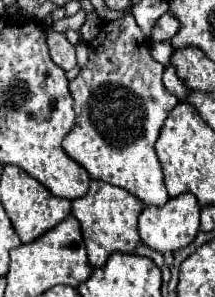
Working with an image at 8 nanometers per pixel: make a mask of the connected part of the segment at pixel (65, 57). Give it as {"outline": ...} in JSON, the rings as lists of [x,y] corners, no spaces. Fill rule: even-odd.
{"outline":[[[46,27],[48,33],[48,47],[50,47],[50,57],[56,61],[58,67],[62,67],[64,71],[76,67],[76,55],[74,55],[74,47],[68,43],[68,39],[64,37],[64,33],[56,33],[52,27]]]}

